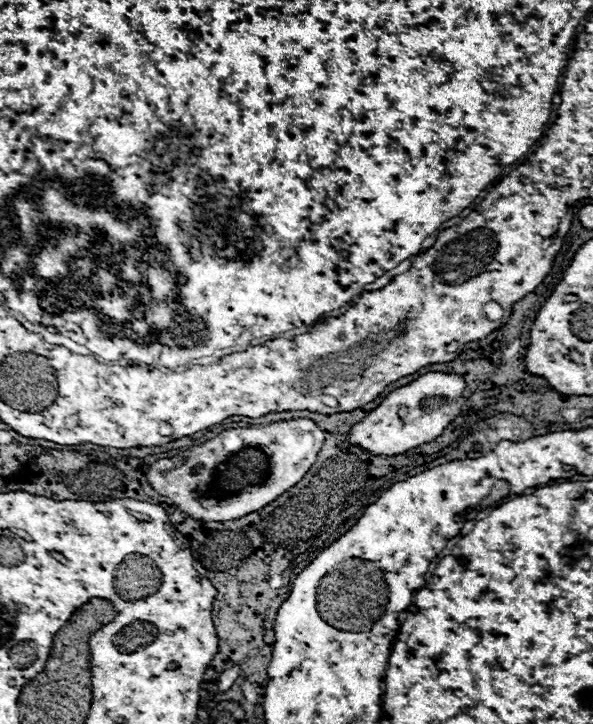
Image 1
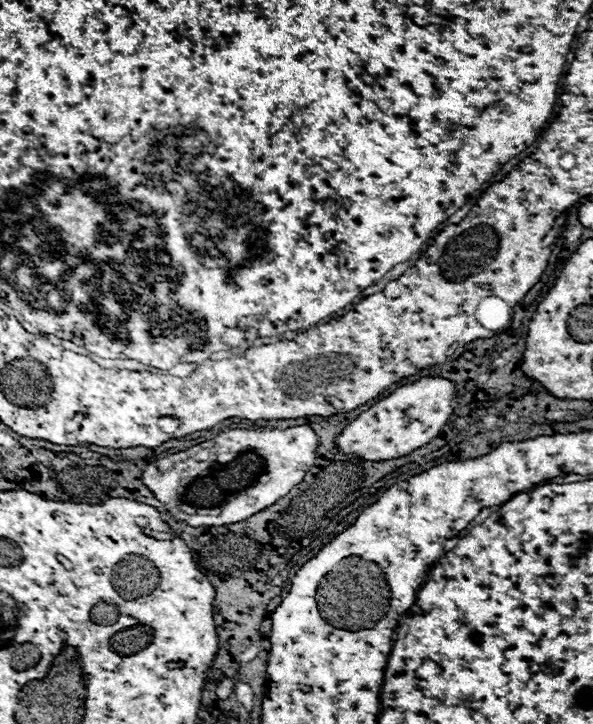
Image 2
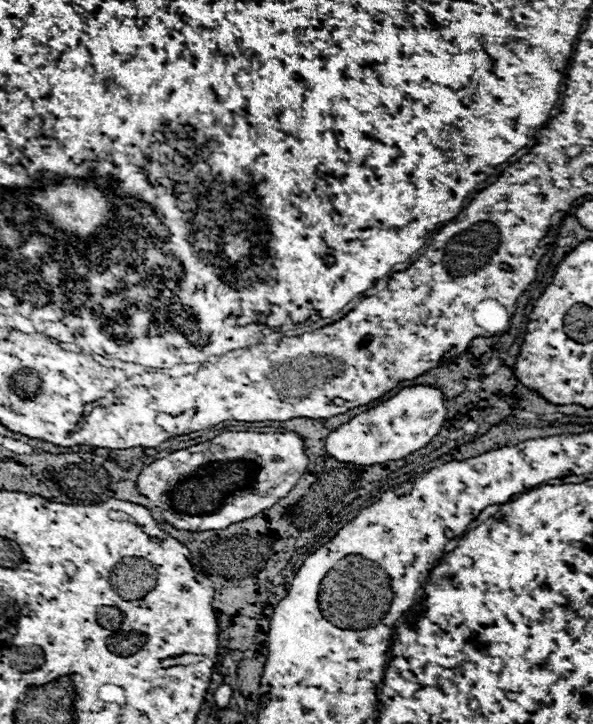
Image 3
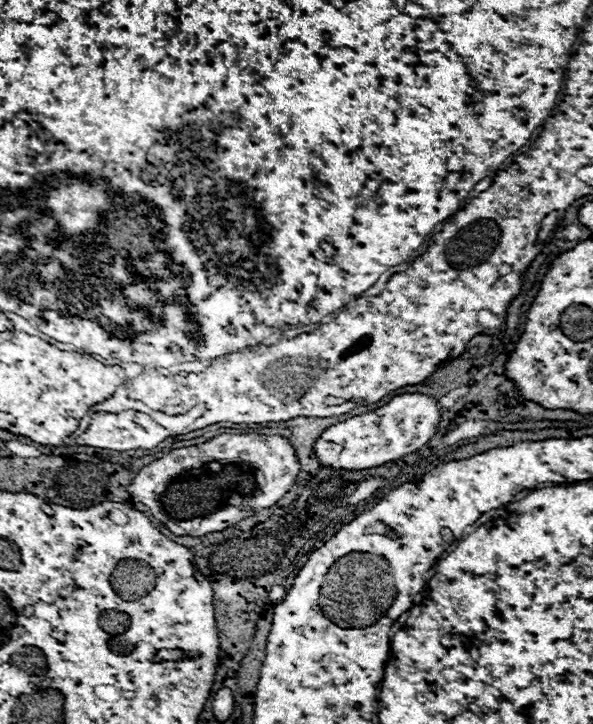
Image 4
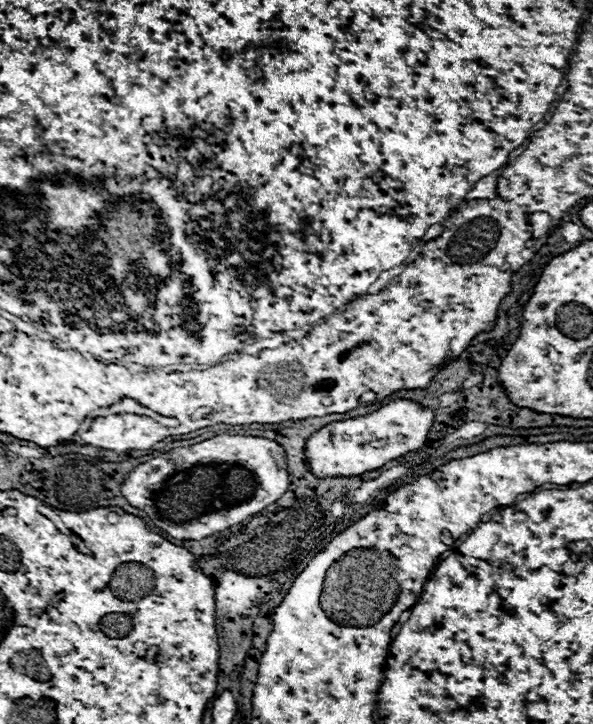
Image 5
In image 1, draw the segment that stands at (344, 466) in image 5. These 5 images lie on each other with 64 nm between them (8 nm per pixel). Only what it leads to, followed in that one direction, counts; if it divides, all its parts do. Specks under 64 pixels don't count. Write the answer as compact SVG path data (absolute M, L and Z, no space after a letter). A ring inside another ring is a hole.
M428 372L418 380L390 392L368 416L352 426L346 442L374 456L396 456L422 446L442 434L442 430L460 414L464 398L464 378L444 372Z

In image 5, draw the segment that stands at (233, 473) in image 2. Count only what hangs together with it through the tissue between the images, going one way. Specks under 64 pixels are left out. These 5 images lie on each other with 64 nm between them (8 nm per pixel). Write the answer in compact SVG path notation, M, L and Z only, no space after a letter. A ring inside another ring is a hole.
M222 434L194 446L174 448L138 464L122 482L120 492L130 506L142 510L156 528L172 538L202 540L274 504L288 484L290 474L284 450L276 442Z

